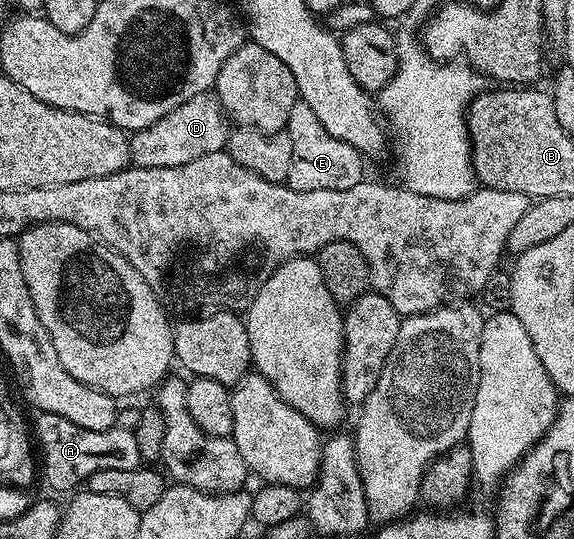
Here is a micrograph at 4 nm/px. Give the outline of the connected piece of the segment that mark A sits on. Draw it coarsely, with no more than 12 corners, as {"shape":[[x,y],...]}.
{"shape":[[36,417],[39,471],[57,491],[142,466],[134,432]]}

